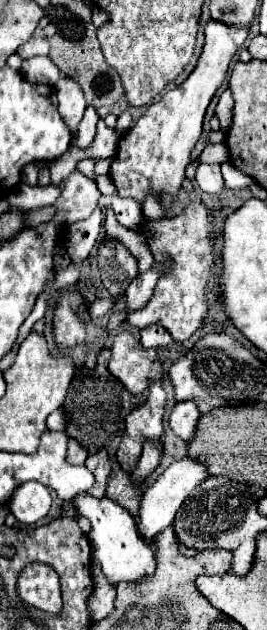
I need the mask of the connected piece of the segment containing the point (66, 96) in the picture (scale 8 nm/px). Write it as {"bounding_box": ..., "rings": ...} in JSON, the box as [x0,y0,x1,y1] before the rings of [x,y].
{"bounding_box":[55,77,87,139],"rings":[[[61,77],[57,81],[55,89],[57,89],[57,97],[59,97],[59,113],[61,113],[63,121],[69,125],[71,135],[75,139],[75,131],[77,131],[83,111],[87,107],[85,97],[83,97],[81,89],[77,89],[77,83],[69,77]]]}

